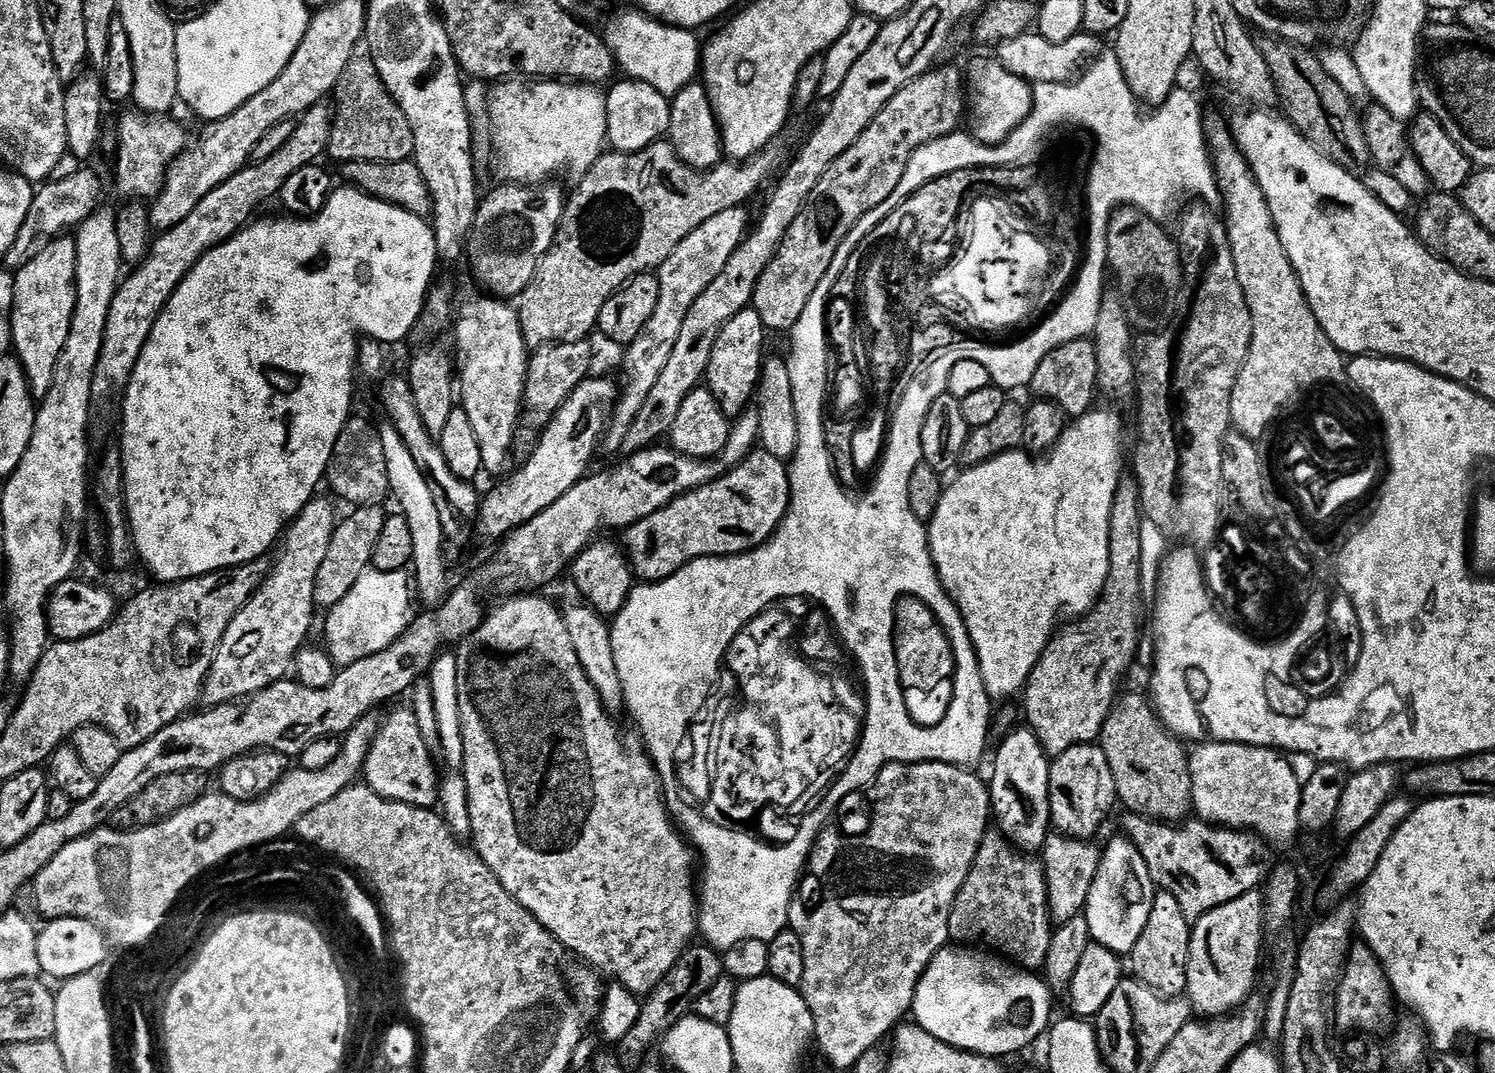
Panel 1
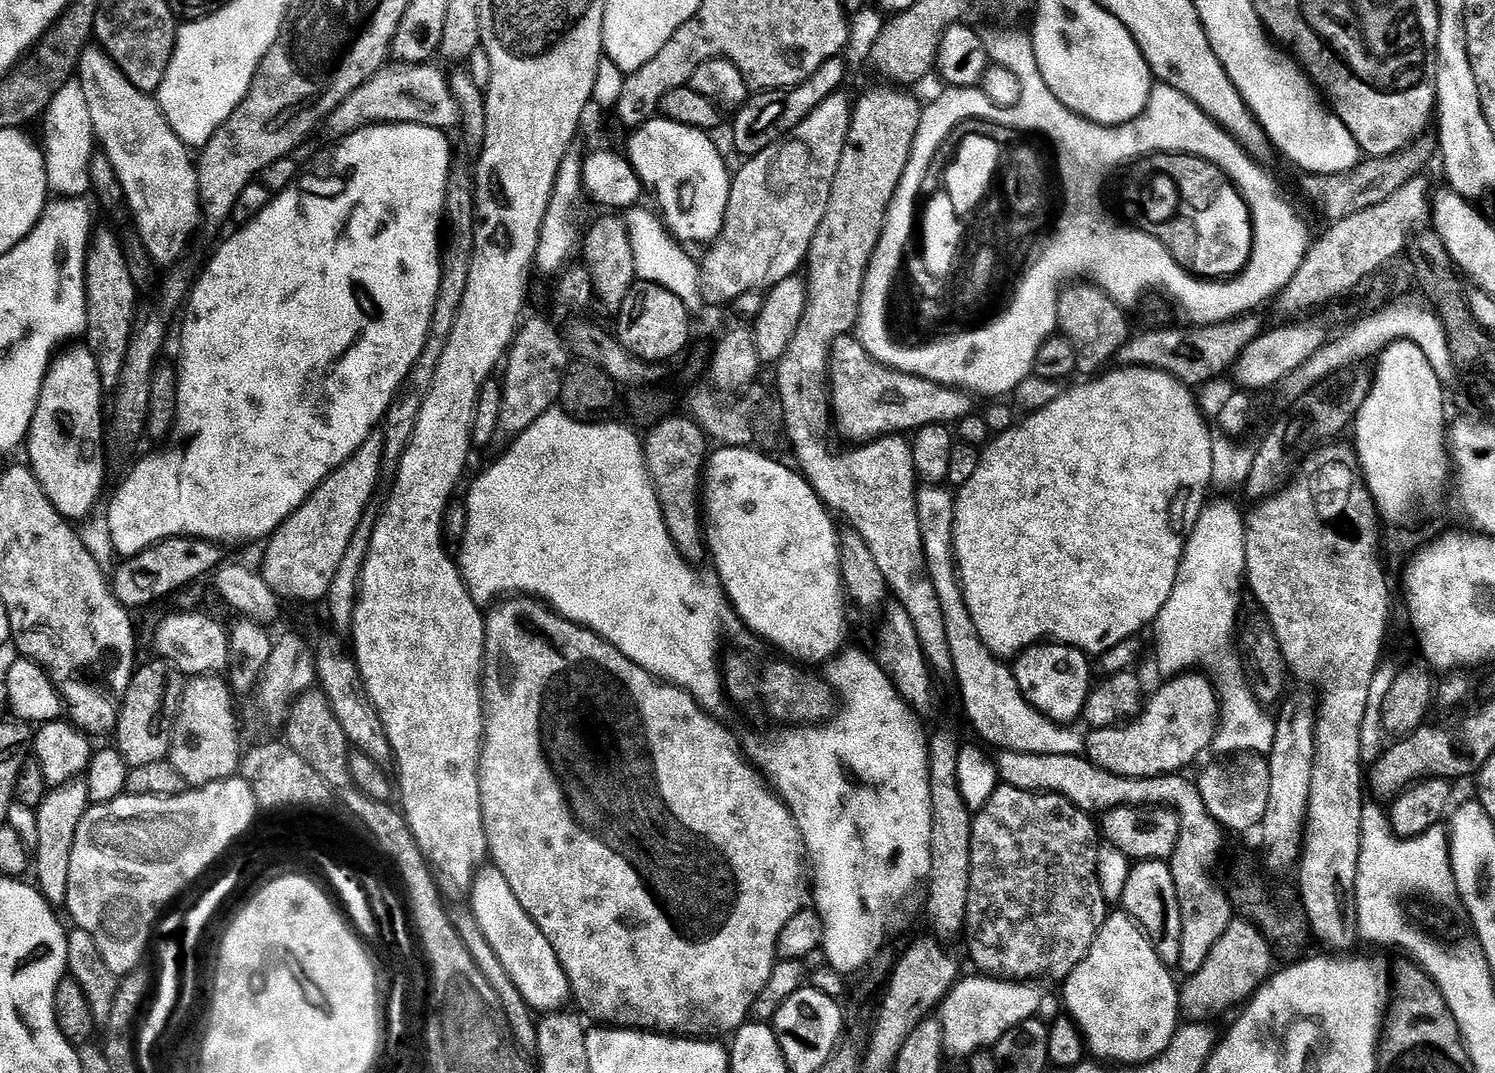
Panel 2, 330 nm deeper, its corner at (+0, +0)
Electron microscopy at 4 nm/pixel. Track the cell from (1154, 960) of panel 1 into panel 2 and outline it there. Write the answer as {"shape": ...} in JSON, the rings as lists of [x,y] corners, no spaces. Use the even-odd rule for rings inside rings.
{"shape":[[[1160,858],[1133,863],[1129,877],[1126,878],[1122,908],[1152,941],[1161,961],[1169,966],[1179,965],[1182,950],[1182,910],[1171,863]]]}

